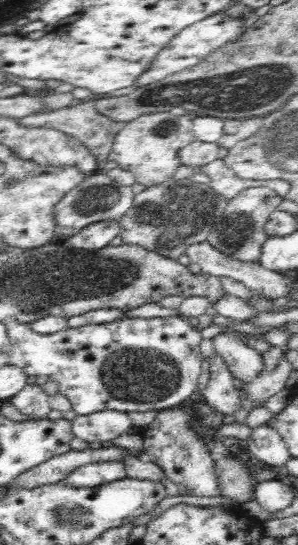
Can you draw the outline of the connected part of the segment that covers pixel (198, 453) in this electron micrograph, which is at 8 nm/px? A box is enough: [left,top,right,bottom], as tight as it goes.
[140,407,221,497]

